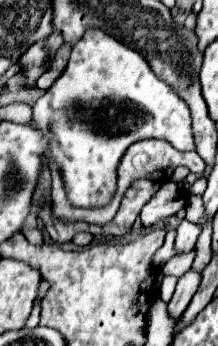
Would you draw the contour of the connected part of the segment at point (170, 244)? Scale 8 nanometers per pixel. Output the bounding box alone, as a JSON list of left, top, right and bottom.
[154,230,176,266]

